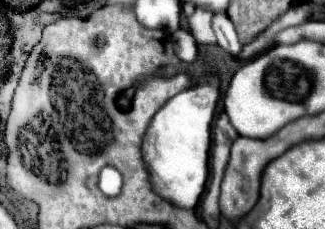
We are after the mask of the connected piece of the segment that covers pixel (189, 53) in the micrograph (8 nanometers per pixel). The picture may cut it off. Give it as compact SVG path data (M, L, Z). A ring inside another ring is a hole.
M178 29L171 35L176 55L183 62L193 62L198 54L197 43L189 31Z

